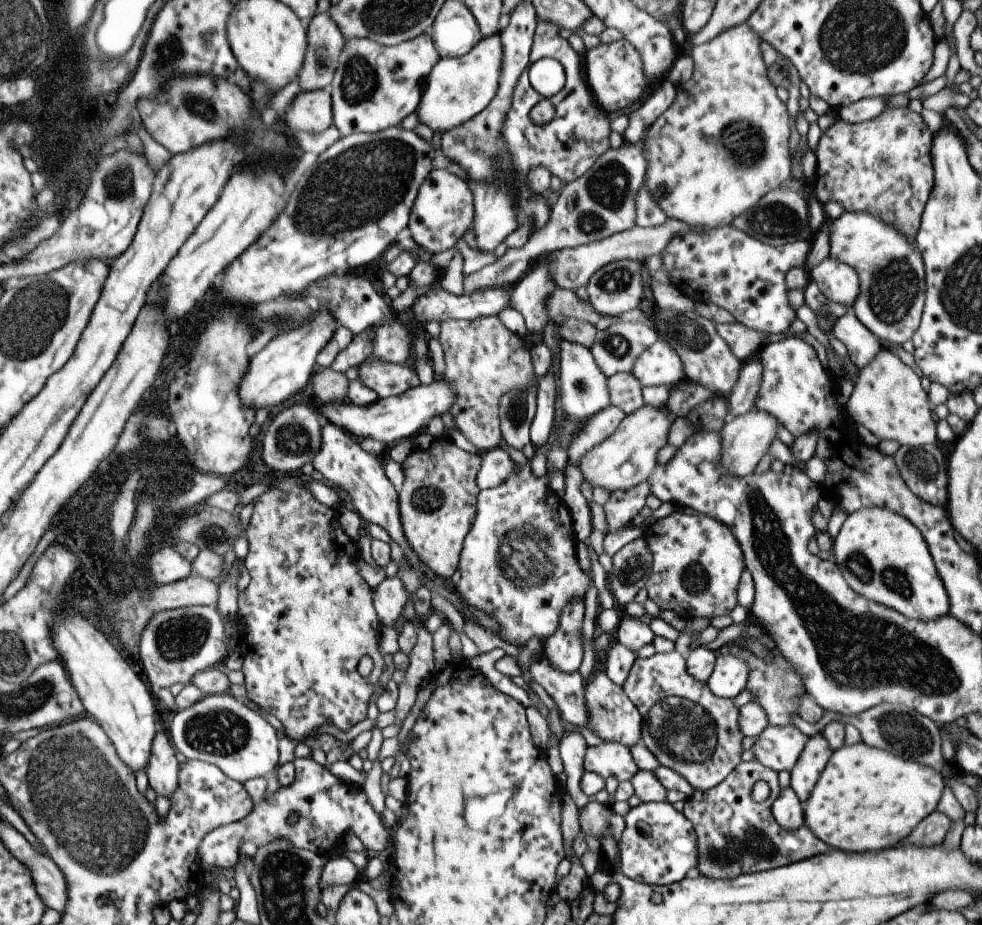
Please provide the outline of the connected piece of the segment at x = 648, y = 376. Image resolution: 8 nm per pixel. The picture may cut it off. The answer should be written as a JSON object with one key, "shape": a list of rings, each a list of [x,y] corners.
{"shape":[[[657,339],[633,361],[631,376],[643,386],[675,387],[685,381],[678,354],[667,341]]]}

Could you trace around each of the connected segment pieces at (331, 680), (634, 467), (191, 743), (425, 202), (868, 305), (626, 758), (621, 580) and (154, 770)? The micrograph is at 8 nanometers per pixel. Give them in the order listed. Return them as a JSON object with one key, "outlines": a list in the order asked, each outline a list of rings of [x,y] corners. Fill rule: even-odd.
{"outlines":[[[[284,476],[273,479],[260,496],[255,497],[251,516],[243,536],[247,541],[247,554],[242,562],[247,569],[249,582],[245,589],[238,592],[236,605],[238,606],[236,617],[242,621],[240,626],[240,653],[242,656],[242,673],[244,674],[244,687],[246,697],[254,702],[260,709],[272,714],[281,722],[284,734],[294,743],[301,742],[317,726],[324,722],[330,722],[339,730],[345,732],[351,726],[363,720],[368,702],[373,698],[373,688],[381,672],[383,671],[383,657],[378,651],[378,633],[380,632],[381,622],[379,622],[375,609],[372,605],[372,589],[359,574],[357,562],[356,543],[345,534],[337,521],[336,507],[327,507],[319,503],[311,495],[306,479],[301,476]],[[361,656],[369,656],[372,660],[372,669],[366,677],[361,677],[355,667]]],[[[643,403],[639,409],[624,415],[615,432],[597,446],[591,447],[578,463],[582,478],[593,487],[604,488],[608,493],[627,490],[647,480],[655,470],[657,451],[665,446],[672,422],[667,418],[666,404],[658,407]]],[[[229,692],[201,697],[186,709],[175,711],[167,730],[169,730],[169,738],[173,746],[186,759],[195,759],[215,765],[227,778],[241,784],[252,778],[267,777],[278,766],[278,739],[275,737],[273,727],[255,711],[243,705],[241,700],[237,701]]],[[[433,168],[419,185],[406,226],[413,242],[433,255],[454,246],[463,232],[470,228],[473,217],[474,204],[468,184],[446,169]]],[[[861,211],[842,212],[828,228],[828,256],[851,266],[857,273],[859,292],[851,308],[856,319],[878,339],[900,345],[909,340],[920,323],[925,292],[924,266],[914,240],[907,241],[899,231],[873,215]]],[[[607,741],[585,749],[582,767],[585,771],[597,773],[604,779],[614,776],[618,782],[628,781],[637,770],[629,748]]],[[[643,537],[623,545],[611,557],[611,570],[607,572],[606,588],[621,608],[643,587],[650,573],[652,556]]],[[[155,731],[150,746],[150,756],[144,770],[148,785],[155,794],[168,798],[168,801],[178,781],[179,762],[175,759],[175,753],[164,732]]]]}

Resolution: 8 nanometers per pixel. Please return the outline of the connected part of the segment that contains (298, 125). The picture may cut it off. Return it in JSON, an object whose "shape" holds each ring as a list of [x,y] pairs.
{"shape":[[[328,89],[298,93],[279,117],[292,131],[318,133],[332,124]]]}

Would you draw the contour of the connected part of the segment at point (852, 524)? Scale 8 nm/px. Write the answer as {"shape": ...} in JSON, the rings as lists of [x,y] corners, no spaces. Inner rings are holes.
{"shape":[[[885,507],[848,514],[832,539],[832,561],[855,594],[910,619],[934,621],[949,610],[948,598],[922,534],[906,518]]]}

